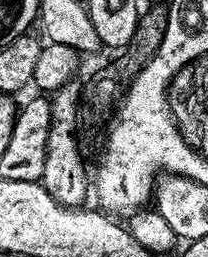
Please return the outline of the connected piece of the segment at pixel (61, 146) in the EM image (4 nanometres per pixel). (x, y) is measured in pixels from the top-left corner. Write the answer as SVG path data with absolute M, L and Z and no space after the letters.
M77 81L65 82L59 90L53 91L50 103L50 131L48 132L48 152L44 156L44 172L42 173L42 186L56 201L65 206L81 207L86 198L86 182L88 186L88 170L82 163L82 154L78 151L78 101L83 100L83 87L77 86Z

